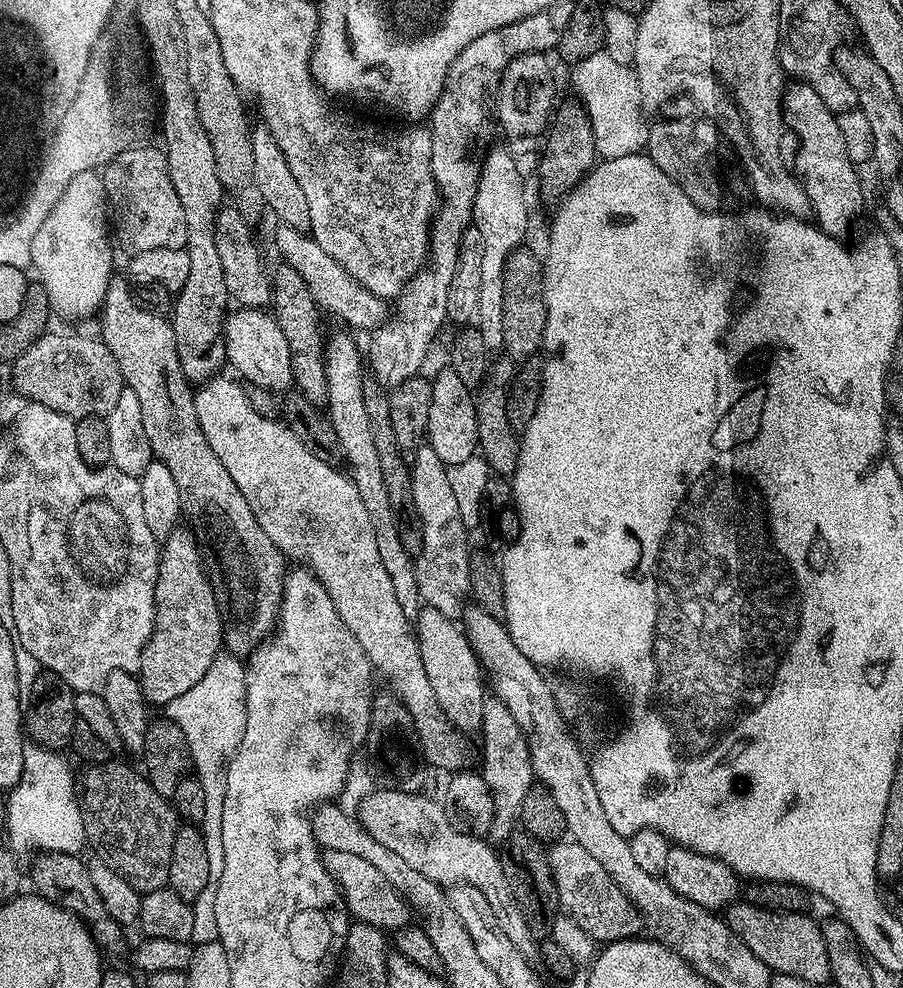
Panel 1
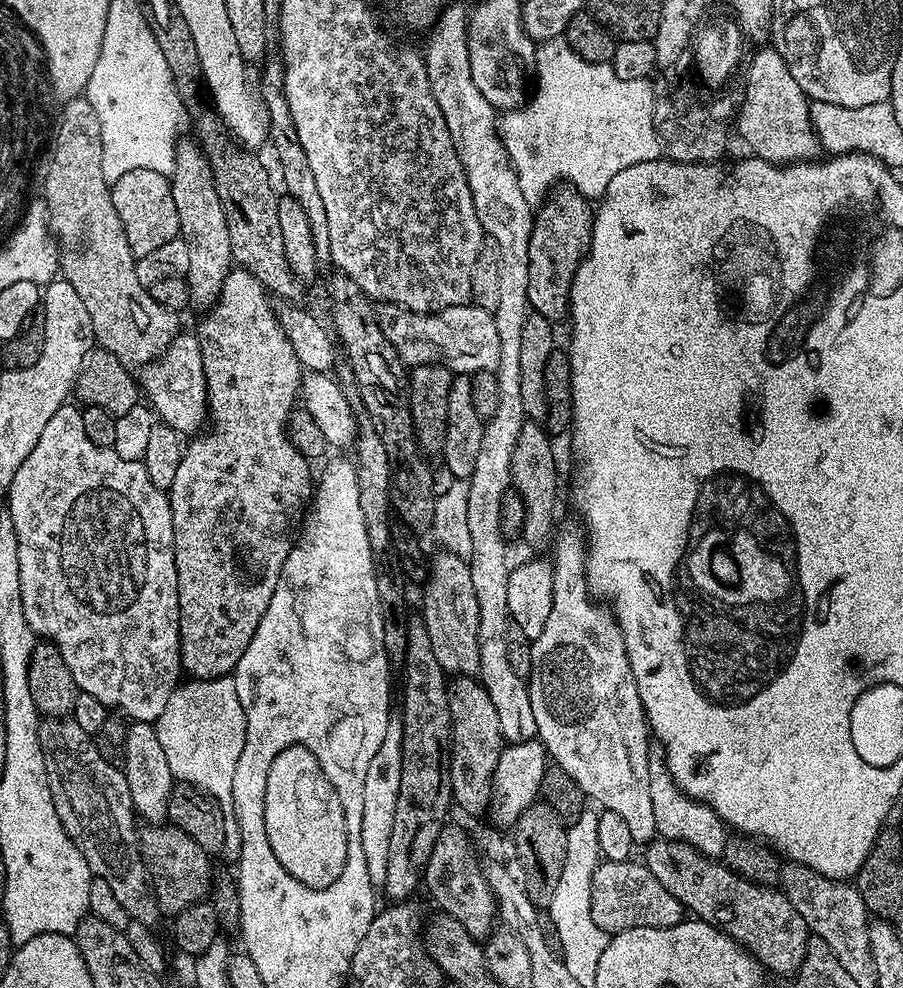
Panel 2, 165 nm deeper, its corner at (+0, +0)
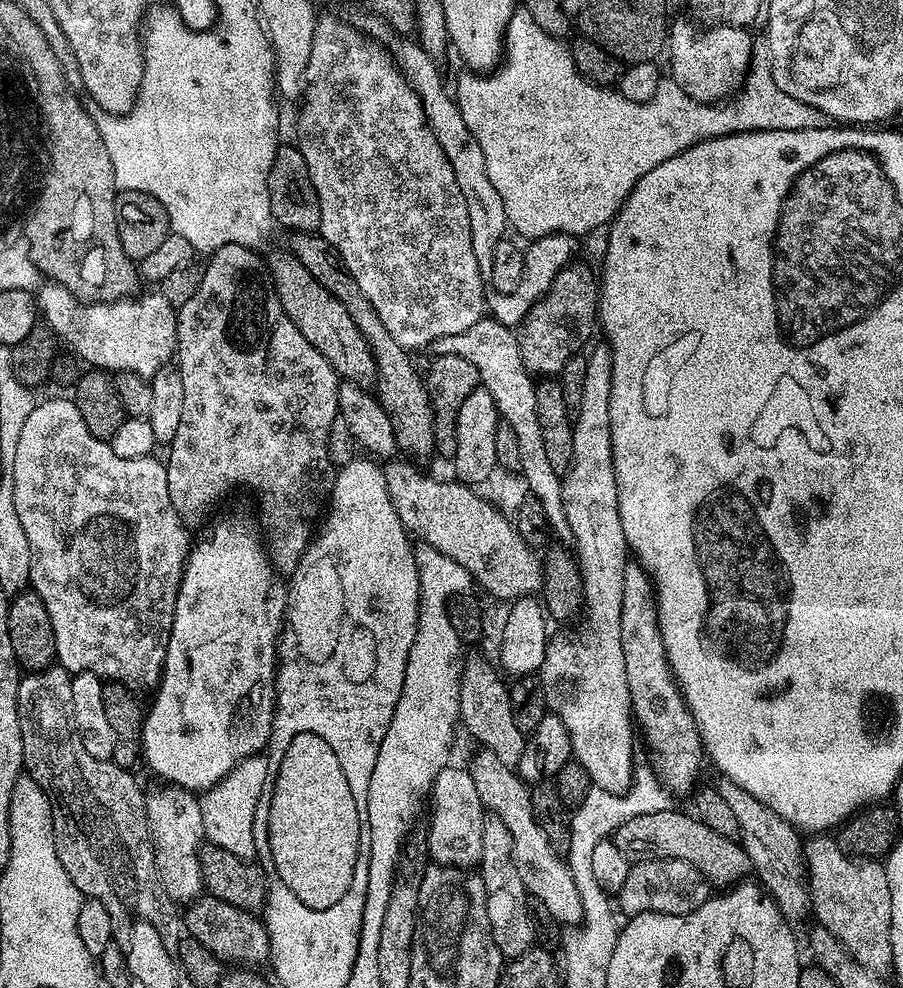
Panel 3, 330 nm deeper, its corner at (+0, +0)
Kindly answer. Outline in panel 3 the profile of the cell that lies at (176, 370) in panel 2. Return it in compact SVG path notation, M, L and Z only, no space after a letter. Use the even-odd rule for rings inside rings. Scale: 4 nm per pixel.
M55 281L43 283L37 291L37 307L56 338L95 369L115 374L133 372L151 378L176 355L177 309L159 291L148 290L141 300L124 297L110 303L80 301Z

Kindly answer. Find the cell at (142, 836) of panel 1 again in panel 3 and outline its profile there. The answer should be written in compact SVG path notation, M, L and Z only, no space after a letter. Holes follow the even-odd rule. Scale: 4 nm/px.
M201 894L183 909L182 924L189 937L197 939L225 965L260 966L256 964L269 963L268 930L259 915L245 908L235 908L217 896Z

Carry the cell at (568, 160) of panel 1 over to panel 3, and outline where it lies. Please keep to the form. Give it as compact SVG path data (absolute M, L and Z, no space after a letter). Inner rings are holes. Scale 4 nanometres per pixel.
M577 262L561 269L548 292L533 305L518 328L522 362L529 374L536 378L555 377L570 358L581 355L589 347L591 336L598 332L599 302L597 273L595 276L586 265Z

